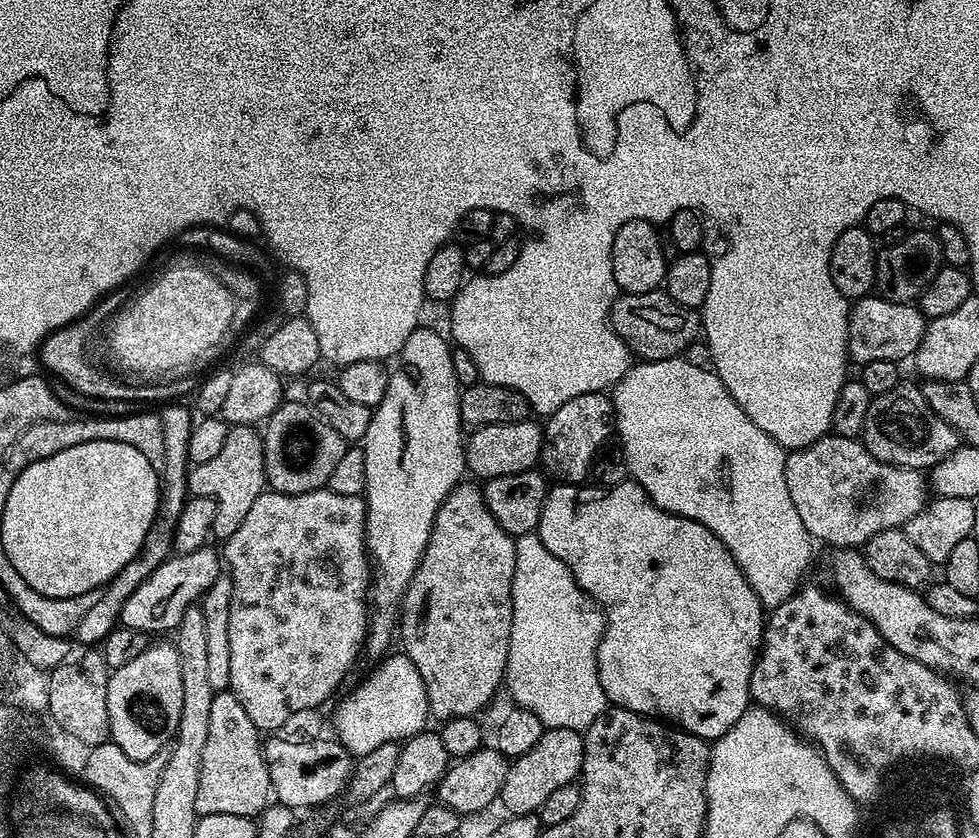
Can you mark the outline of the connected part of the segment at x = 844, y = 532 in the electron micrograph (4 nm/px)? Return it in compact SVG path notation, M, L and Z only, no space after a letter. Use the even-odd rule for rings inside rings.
M829 434L806 448L797 448L785 455L786 490L790 490L790 499L794 502L794 510L798 510L798 518L802 518L802 526L812 535L813 541L833 544L833 549L859 549L874 534L882 530L900 528L914 514L924 509L926 480L914 468L895 468L893 464L883 464L878 458L865 450L859 439L851 440L845 436Z

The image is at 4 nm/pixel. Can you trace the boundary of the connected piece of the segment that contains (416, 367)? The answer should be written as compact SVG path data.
M417 327L410 334L410 338L406 338L402 350L398 353L398 359L395 361L395 364L397 363L396 369L393 367L388 377L386 398L382 398L382 402L372 409L370 430L366 430L366 434L362 441L362 447L366 454L366 490L364 491L362 499L366 505L368 514L368 521L364 524L364 539L366 541L366 552L370 557L371 563L374 565L375 572L374 579L370 584L370 612L372 617L366 637L366 652L369 652L372 656L376 656L375 658L383 657L385 653L389 651L388 643L390 643L391 640L394 640L394 633L398 628L398 617L404 603L404 594L407 592L408 583L414 578L416 567L419 566L422 554L426 550L426 542L432 533L434 518L438 514L438 510L442 506L444 499L456 489L457 484L461 483L463 476L460 475L465 475L466 472L466 465L464 462L466 432L460 422L460 394L462 385L458 383L456 375L454 374L454 362L452 361L453 345L449 343L447 339L445 340L446 341L444 341L434 329L420 327Z

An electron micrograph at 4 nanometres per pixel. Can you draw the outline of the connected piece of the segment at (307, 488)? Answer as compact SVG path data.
M292 400L280 403L262 428L264 437L264 461L266 462L267 487L282 494L306 494L325 487L334 471L334 466L342 458L346 441L334 426L330 426L321 416L317 416L307 403Z

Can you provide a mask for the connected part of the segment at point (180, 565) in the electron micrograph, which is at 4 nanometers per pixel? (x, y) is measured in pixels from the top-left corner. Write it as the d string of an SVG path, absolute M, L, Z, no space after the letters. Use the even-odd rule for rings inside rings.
M205 546L194 550L190 554L171 555L130 598L126 598L126 606L122 606L120 624L126 628L133 628L145 634L152 632L171 633L182 622L182 614L193 607L203 597L205 592L214 586L216 579L222 574L222 556L212 546Z

